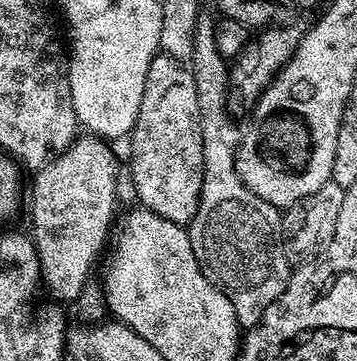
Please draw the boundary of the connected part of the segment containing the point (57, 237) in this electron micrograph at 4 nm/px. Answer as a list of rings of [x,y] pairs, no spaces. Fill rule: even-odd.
[[[82,134],[74,140],[74,142],[62,151],[55,155],[48,165],[44,166],[33,178],[34,184],[32,186],[32,224],[33,230],[30,231],[30,237],[37,250],[37,256],[42,268],[42,277],[44,279],[44,286],[50,290],[51,294],[58,300],[70,300],[70,302],[77,301],[79,295],[82,294],[83,288],[89,283],[90,278],[88,274],[93,268],[108,236],[114,210],[116,208],[116,194],[118,192],[118,162],[111,146],[107,141],[99,140],[97,135]]]

